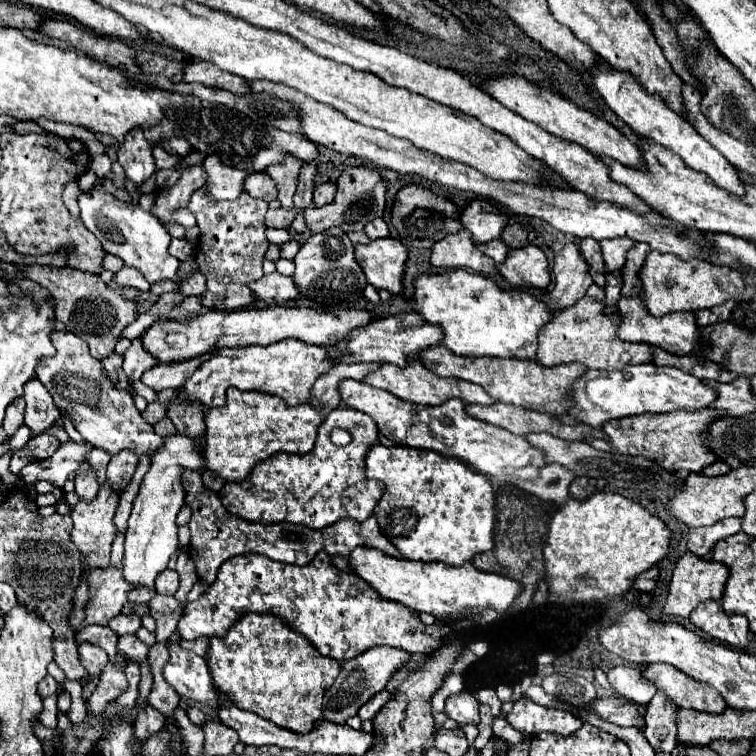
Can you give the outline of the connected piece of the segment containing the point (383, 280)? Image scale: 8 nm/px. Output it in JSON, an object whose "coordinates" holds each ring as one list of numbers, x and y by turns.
{"coordinates":[[383,237,367,245,355,245,355,259,365,271,367,283,377,289,401,293,401,275,405,271,407,249,399,239]]}

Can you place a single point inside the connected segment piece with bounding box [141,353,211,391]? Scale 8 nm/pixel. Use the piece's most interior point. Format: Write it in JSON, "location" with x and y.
{"location":[160,377]}

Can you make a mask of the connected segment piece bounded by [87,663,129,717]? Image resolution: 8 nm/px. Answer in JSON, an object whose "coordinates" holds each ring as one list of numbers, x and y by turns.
{"coordinates":[[107,663,105,671,101,673,101,679,99,679,99,685,97,689,93,691,93,695,87,699,87,713,89,715,103,715,103,711,107,709,107,705,117,699,121,693,125,693,129,687,127,679,125,679,125,673,119,671,115,665]]}

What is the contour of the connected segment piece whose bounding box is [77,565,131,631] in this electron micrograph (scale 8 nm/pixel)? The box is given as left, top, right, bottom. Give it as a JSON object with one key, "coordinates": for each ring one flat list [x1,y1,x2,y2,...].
{"coordinates":[[121,567,89,569,85,579,89,583,89,601,85,605,85,623,77,631,85,625,107,625,109,619,121,613,127,591,131,591,131,585,121,575]]}

